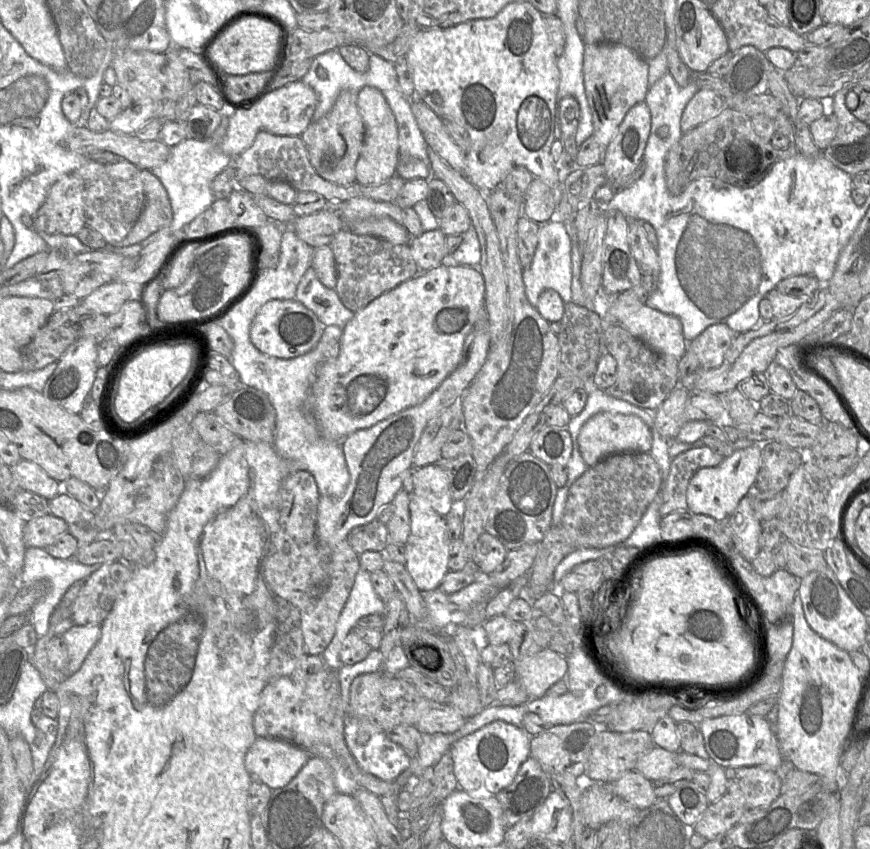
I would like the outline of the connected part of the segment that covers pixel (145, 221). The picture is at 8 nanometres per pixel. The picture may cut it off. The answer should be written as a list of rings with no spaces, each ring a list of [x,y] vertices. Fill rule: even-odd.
[[[141,169],[141,180],[145,194],[143,211],[127,236],[117,245],[107,245],[108,247],[122,248],[140,244],[148,236],[172,222],[171,203],[161,181],[149,169]]]

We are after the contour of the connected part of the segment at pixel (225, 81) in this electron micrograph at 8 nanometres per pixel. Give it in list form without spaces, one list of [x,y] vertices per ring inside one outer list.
[[[254,72],[244,75],[219,77],[217,82],[230,101],[240,101],[254,95],[264,84],[270,73]]]

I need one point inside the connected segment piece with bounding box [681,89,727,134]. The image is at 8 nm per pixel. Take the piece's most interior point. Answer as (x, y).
(705, 104)

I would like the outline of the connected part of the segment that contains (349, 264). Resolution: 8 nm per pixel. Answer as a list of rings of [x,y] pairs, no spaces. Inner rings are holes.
[[[343,228],[335,235],[330,248],[337,273],[334,289],[344,306],[354,313],[420,272],[407,244],[394,244],[374,236],[357,235]]]

